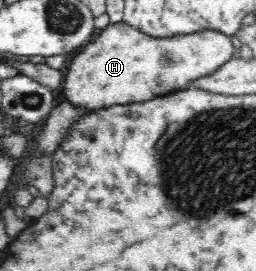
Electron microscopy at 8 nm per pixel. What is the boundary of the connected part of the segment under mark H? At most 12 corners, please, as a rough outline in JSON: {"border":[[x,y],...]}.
{"border":[[218,30],[96,31],[64,72],[88,113],[186,90],[234,54]]}

